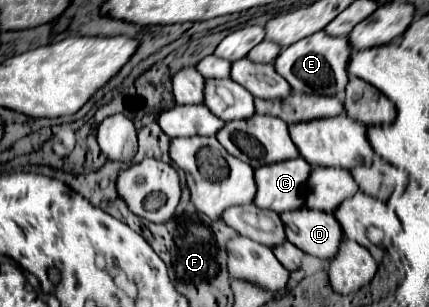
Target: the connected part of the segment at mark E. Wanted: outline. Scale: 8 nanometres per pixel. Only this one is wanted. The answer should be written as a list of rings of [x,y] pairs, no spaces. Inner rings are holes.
[[[318,31],[284,49],[274,61],[274,67],[290,83],[294,93],[316,93],[316,95],[332,95],[342,99],[348,81],[346,73],[348,59],[350,59],[348,37],[332,37],[326,31]]]

